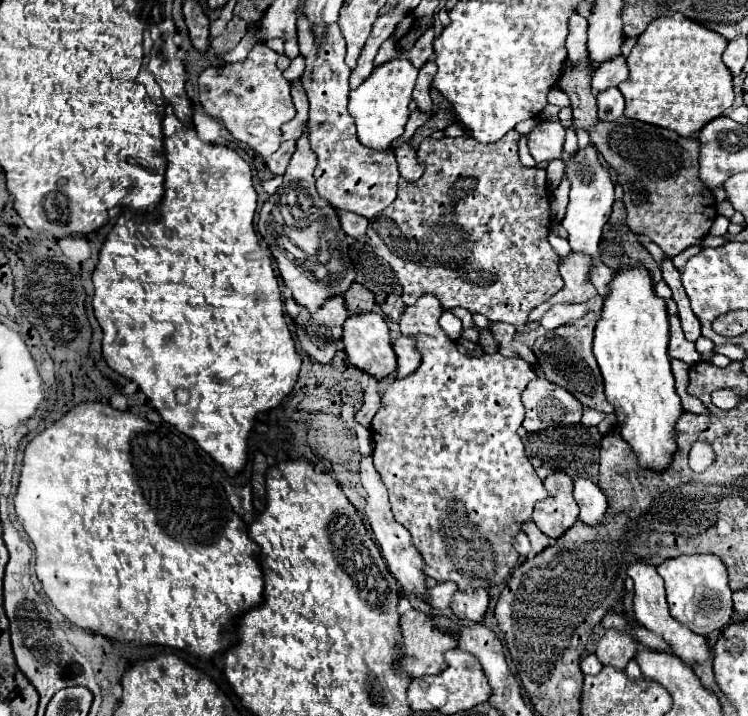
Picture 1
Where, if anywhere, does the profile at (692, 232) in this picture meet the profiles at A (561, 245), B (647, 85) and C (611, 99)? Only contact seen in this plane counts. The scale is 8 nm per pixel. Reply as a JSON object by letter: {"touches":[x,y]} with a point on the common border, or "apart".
{"A":"apart","B":{"touches":[659,126]},"C":{"touches":[609,120]}}

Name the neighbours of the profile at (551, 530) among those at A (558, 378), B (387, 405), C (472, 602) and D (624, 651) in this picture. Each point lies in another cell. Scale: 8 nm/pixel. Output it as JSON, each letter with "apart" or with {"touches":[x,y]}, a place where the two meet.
{"A":"apart","B":{"touches":[540,500]},"C":"apart","D":"apart"}

